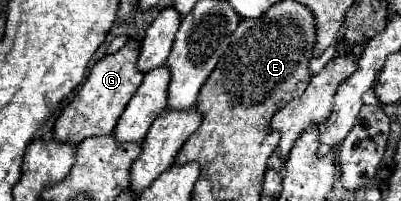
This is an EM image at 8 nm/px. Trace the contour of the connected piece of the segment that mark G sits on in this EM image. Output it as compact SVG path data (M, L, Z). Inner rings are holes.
M129 41L125 43L117 53L103 57L93 65L89 71L85 83L77 91L77 95L71 99L71 103L63 109L59 119L55 121L55 141L63 143L81 143L85 137L99 137L99 135L111 135L123 109L127 107L129 99L139 89L143 75L137 71L137 53L139 43Z

